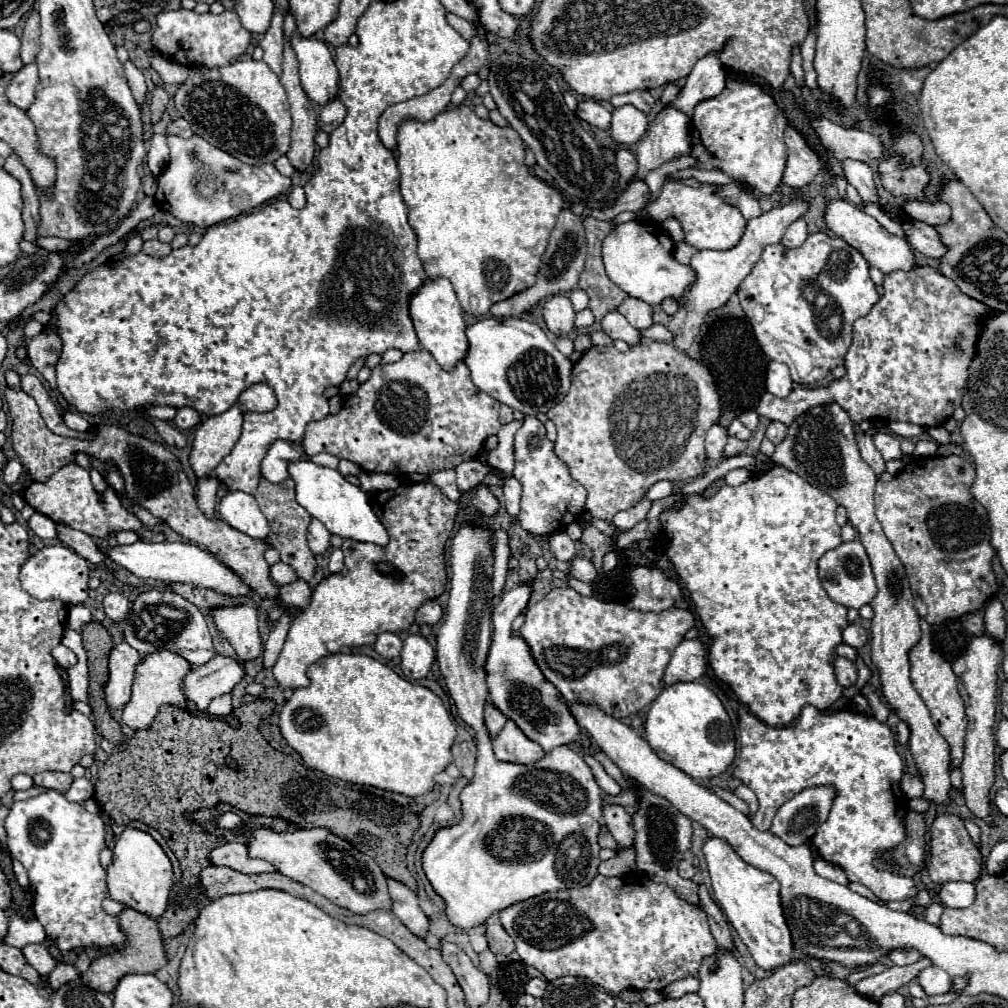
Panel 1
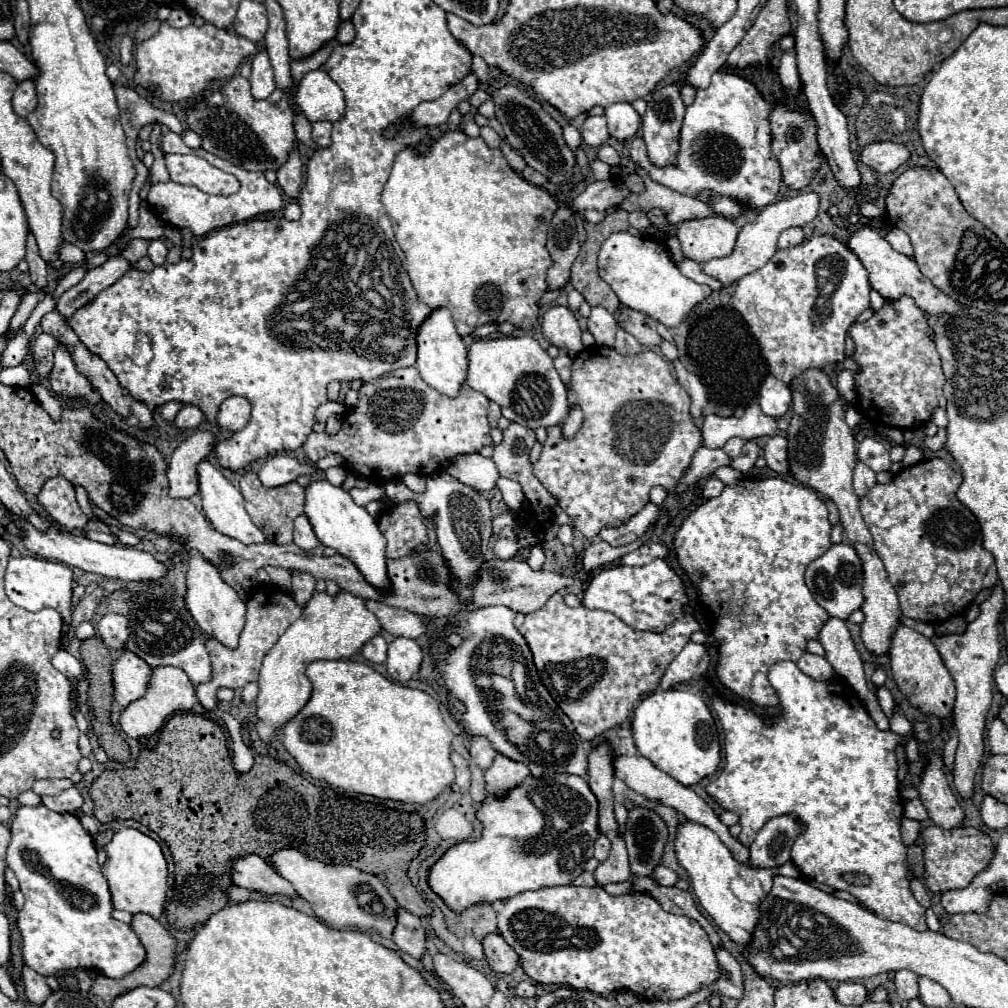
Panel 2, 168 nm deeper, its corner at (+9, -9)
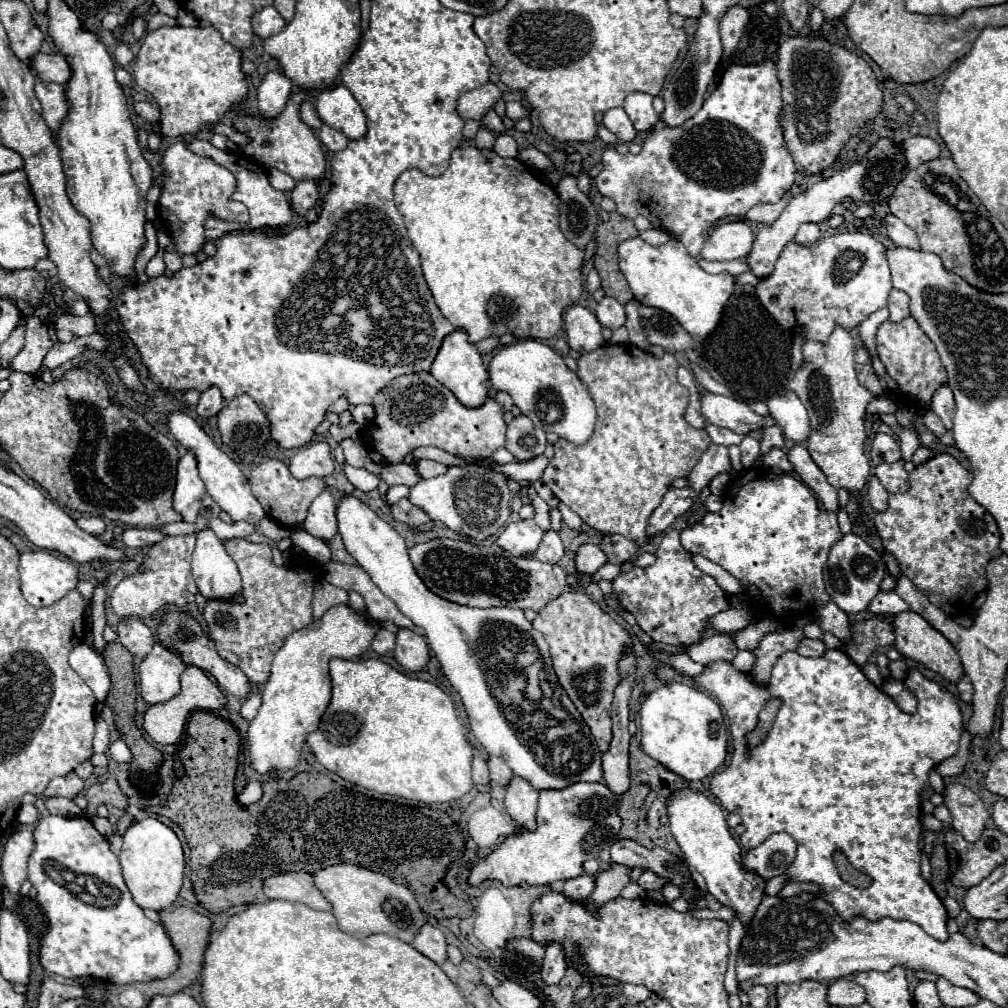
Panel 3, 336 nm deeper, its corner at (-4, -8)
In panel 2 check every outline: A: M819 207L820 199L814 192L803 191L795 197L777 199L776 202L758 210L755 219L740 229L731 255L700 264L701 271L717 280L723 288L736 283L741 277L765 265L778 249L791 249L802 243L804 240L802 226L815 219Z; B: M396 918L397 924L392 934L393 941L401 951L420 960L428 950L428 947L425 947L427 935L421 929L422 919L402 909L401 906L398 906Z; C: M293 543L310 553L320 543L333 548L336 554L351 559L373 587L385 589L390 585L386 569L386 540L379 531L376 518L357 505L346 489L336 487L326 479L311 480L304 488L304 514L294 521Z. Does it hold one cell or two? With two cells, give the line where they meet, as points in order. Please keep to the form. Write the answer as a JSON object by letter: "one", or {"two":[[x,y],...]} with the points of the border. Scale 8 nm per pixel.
{"A":{"two":[[801,226],[795,225],[785,228],[777,237],[778,248]]},"B":"one","C":{"two":[[304,513],[316,538],[320,542]]}}

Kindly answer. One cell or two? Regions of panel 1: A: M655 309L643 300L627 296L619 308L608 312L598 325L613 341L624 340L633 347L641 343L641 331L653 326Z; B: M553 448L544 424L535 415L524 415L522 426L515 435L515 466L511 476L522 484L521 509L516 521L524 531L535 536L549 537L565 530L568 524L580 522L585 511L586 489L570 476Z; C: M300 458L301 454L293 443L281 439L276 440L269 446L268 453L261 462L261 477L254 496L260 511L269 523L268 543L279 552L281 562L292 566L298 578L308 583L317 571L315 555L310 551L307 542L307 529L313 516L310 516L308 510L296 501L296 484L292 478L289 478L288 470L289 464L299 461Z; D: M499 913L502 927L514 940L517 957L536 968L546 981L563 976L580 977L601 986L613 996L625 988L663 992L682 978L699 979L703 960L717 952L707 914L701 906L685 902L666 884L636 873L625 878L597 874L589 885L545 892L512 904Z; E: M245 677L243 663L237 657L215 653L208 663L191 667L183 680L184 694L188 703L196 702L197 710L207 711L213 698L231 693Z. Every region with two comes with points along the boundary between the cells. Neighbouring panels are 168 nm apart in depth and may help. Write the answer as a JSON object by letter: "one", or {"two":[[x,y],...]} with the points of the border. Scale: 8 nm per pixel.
{"A":{"two":[[616,310],[628,321],[640,331]]},"B":"one","C":{"two":[[261,477],[263,476],[272,482],[288,478]]},"D":"one","E":"one"}

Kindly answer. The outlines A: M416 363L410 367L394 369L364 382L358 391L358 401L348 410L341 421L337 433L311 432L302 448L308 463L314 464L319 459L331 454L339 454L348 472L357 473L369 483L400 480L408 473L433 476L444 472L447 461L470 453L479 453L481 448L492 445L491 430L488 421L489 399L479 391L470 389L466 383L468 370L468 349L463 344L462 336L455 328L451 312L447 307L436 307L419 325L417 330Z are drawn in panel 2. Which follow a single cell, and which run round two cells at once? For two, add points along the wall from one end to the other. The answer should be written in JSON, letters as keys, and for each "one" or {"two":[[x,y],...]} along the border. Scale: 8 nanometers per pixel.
{"A":{"two":[[415,365],[420,376],[432,388],[449,396],[455,396],[459,387],[465,382]]}}

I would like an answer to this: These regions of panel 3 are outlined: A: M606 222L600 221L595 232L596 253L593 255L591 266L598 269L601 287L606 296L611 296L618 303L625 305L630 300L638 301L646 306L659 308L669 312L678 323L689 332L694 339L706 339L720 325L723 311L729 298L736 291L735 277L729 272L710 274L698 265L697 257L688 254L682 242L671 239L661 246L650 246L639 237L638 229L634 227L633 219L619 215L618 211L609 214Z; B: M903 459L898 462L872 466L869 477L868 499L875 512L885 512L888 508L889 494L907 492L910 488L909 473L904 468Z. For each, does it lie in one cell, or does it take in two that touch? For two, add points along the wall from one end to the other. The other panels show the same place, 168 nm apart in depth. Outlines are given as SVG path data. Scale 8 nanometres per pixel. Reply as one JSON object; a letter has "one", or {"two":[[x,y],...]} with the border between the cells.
{"A":{"two":[[638,237],[625,239],[617,248],[618,267],[635,298]]},"B":{"two":[[872,474],[880,483],[889,493]]}}

